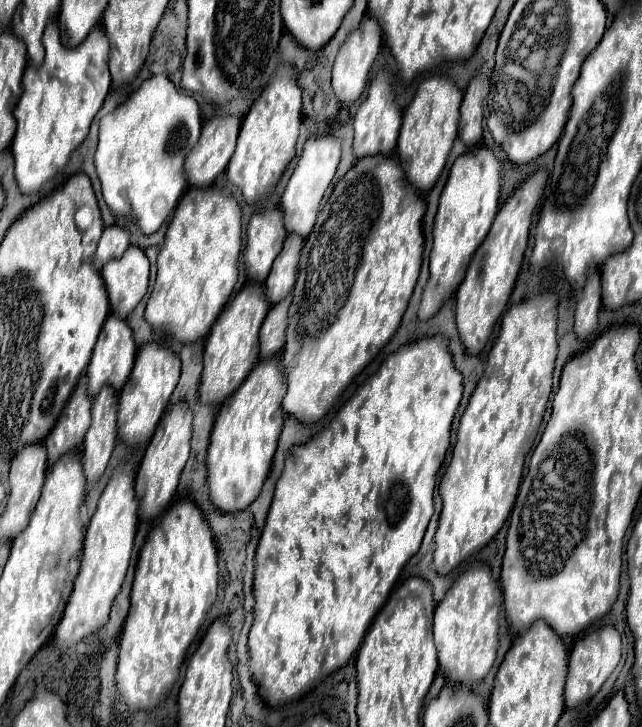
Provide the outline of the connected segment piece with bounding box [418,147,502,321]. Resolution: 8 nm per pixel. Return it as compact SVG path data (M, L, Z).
M486 147L460 155L452 169L448 183L440 195L440 207L434 221L434 245L430 253L430 279L422 293L418 317L428 321L438 313L446 299L454 295L464 279L468 263L492 227L500 207L500 159Z

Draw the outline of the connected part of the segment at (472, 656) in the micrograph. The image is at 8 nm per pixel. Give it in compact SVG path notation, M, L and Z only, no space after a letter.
M472 565L464 571L434 613L434 641L438 647L440 671L456 683L482 681L494 665L498 649L500 595L488 565Z

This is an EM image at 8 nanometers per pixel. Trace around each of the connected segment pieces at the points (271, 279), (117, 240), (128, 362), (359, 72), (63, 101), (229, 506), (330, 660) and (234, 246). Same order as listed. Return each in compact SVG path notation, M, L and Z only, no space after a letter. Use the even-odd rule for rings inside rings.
M300 235L286 237L284 249L280 251L280 255L274 261L274 267L266 279L266 297L268 297L270 305L280 303L294 289L302 245L304 245L304 239Z
M118 225L106 227L102 237L100 237L98 249L92 257L94 269L100 271L110 259L120 259L124 255L124 251L128 249L128 245L130 245L130 235L128 235L126 229L118 227Z
M110 315L100 331L100 337L98 337L98 343L94 347L94 353L92 353L92 361L88 365L88 395L94 397L98 395L98 391L110 383L110 387L114 387L118 393L122 391L126 379L130 377L130 371L134 367L134 359L136 359L136 343L132 339L132 329L128 327L128 323L124 319L120 319L118 315Z
M364 17L360 27L356 31L352 31L346 39L346 43L340 47L338 55L336 55L336 61L334 61L334 67L332 67L332 89L336 93L336 97L340 99L340 103L344 107L348 107L350 103L354 103L362 91L366 89L366 83L368 83L368 77L370 77L370 71L372 71L372 65L374 65L374 59L380 51L380 43L382 43L382 31L380 31L380 25L376 19L372 17Z
M50 21L44 31L46 59L38 71L24 71L22 97L14 107L18 121L12 153L16 159L16 181L24 195L38 193L70 161L70 153L86 139L90 123L110 91L108 71L108 39L100 27L94 27L84 43L66 49L60 41L56 21Z
M280 357L264 359L254 367L238 391L234 391L234 395L220 407L206 457L210 499L220 511L242 511L258 497L268 477L282 423L286 419L286 413L282 411L284 393L286 377Z
M442 335L434 337L424 337L414 343L404 345L396 353L392 353L372 375L366 385L362 385L352 397L352 403L348 401L340 413L330 421L330 425L320 431L316 437L312 437L306 445L298 445L292 449L292 453L286 457L286 465L282 471L282 477L276 483L276 493L274 501L270 507L270 515L266 521L266 527L262 531L258 549L256 549L256 571L254 571L254 623L250 629L250 639L248 639L248 651L250 651L250 673L254 675L254 683L258 683L258 693L261 699L272 707L280 707L294 701L307 693L313 683L326 679L340 667L344 667L350 657L358 651L362 637L366 635L372 619L376 615L366 615L366 599L370 595L378 595L378 535L382 533L382 603L386 603L402 567L406 561L418 553L422 545L424 531L428 527L428 521L434 513L434 487L436 487L436 473L444 461L446 449L450 447L450 427L454 413L458 409L460 397L462 397L462 375L454 367L452 355L448 351L448 341ZM316 585L332 585L322 591L314 591Z
M192 187L180 199L176 213L168 225L166 241L158 255L158 277L152 295L146 305L146 321L154 331L166 331L180 343L196 343L210 333L210 327L218 319L220 311L228 303L232 289L238 281L238 255L242 247L242 223L240 205L230 191L208 187Z

